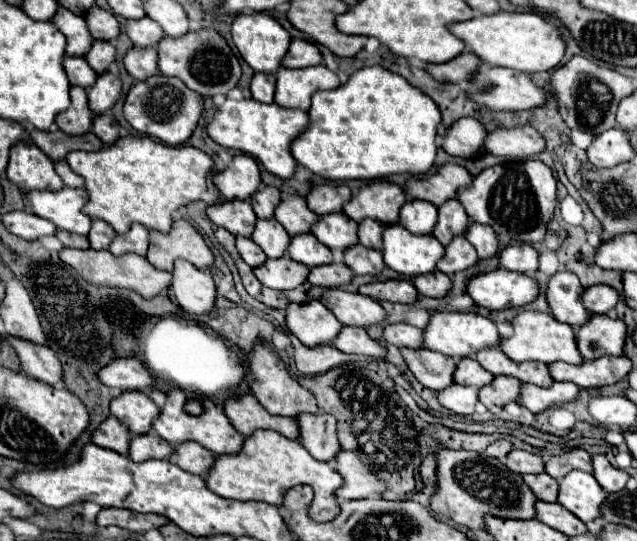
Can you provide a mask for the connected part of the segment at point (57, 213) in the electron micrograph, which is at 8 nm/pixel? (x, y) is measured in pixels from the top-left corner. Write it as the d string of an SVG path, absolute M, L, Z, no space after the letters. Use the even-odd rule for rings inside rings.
M64 186L58 192L28 192L34 214L54 222L58 228L86 236L92 226L92 218L82 212L88 202L84 188Z

